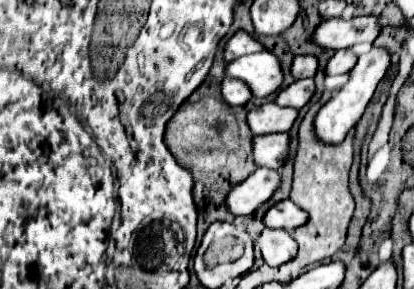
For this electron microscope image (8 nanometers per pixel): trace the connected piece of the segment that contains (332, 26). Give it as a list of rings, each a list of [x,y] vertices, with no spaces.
[[[355,16],[351,20],[329,18],[323,20],[311,34],[311,42],[321,48],[339,50],[351,48],[359,42],[373,42],[381,30],[381,24],[375,16]]]

